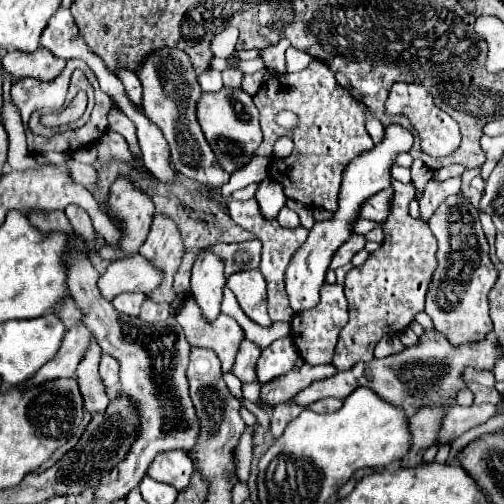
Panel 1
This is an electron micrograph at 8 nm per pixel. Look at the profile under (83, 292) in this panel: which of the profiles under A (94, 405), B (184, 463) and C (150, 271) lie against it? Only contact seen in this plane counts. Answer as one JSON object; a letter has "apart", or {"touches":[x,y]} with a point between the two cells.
{"A":{"touches":[98,344]},"B":{"touches":[163,451]},"C":{"touches":[100,290]}}

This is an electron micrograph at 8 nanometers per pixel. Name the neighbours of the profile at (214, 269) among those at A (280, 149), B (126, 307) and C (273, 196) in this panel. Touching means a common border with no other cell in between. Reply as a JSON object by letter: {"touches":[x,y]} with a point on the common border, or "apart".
{"A":"apart","B":"apart","C":"apart"}

